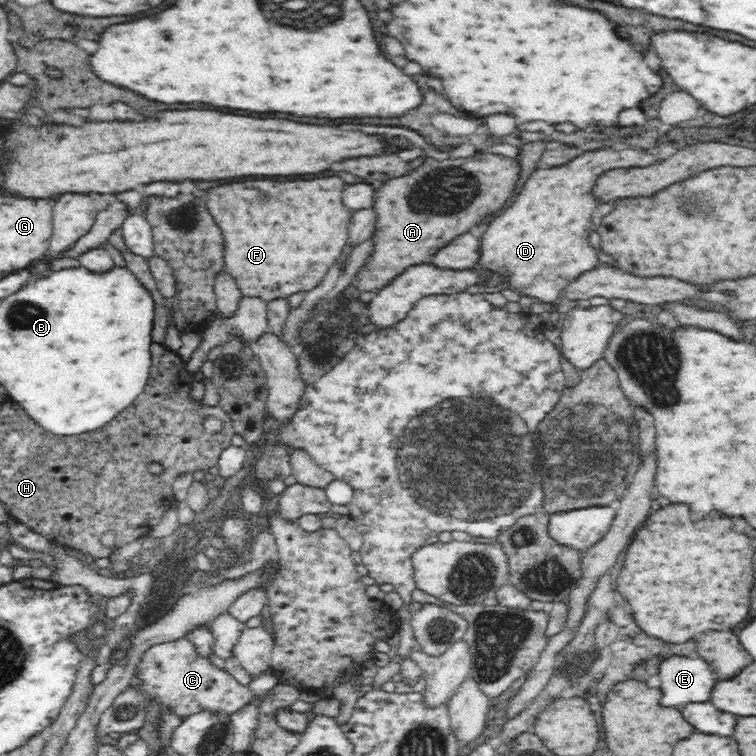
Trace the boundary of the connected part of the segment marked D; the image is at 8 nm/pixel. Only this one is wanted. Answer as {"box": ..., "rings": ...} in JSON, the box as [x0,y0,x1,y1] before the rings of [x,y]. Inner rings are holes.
{"box":[480,150,660,303],"rings":[[[596,150],[588,152],[584,156],[574,158],[572,162],[548,170],[536,170],[528,184],[522,188],[518,194],[516,202],[512,202],[488,228],[484,236],[484,246],[482,246],[482,258],[480,263],[490,266],[502,266],[510,268],[510,278],[508,287],[513,289],[520,296],[531,297],[532,300],[542,303],[554,303],[560,300],[563,289],[576,278],[580,278],[586,272],[592,272],[600,268],[604,263],[600,261],[600,249],[593,248],[590,238],[596,230],[594,224],[594,214],[598,210],[601,202],[596,196],[596,186],[598,180],[604,172],[620,168],[620,166],[652,166],[660,160],[660,154],[648,152],[646,150],[626,150],[626,152],[608,152],[608,150]]]}

